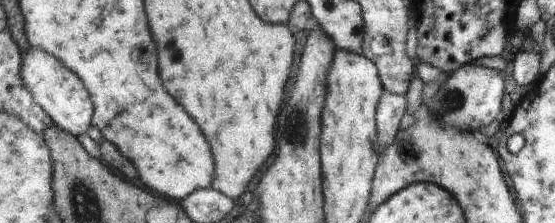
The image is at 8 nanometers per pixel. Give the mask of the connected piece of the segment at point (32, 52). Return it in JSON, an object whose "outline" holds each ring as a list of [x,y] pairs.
{"outline":[[[30,44],[23,49],[26,50],[23,50],[22,78],[25,87],[29,88],[37,103],[48,111],[48,115],[52,116],[55,125],[75,135],[87,133],[94,125],[96,103],[93,101],[93,96],[84,79],[81,79],[77,72],[67,67],[56,55],[40,47]]]}

